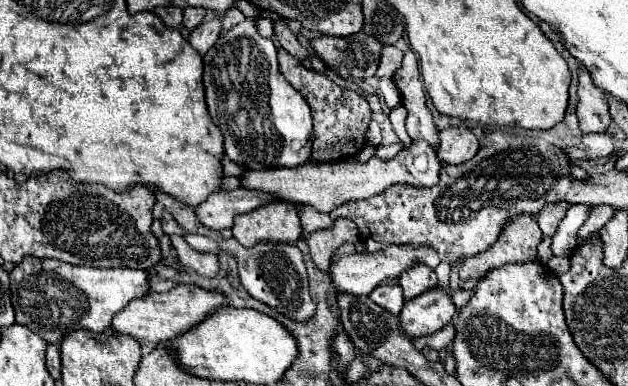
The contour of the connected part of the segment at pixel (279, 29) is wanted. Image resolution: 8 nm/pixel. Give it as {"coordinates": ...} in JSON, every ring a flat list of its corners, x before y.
{"coordinates":[[275,20,273,22,273,30,275,30,275,38,279,40,279,44,281,44,281,48,285,48,291,56,295,56,295,58,307,58,307,50,297,42,297,38,293,36,293,32,289,30,289,26,287,26,287,22,283,22,283,20]]}

